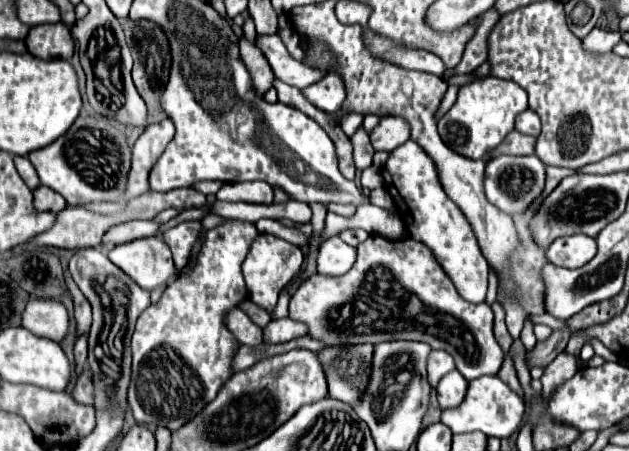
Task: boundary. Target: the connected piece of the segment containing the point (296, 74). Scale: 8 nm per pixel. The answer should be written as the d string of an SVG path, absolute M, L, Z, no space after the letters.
M264 35L256 37L260 49L264 51L274 75L282 79L288 85L294 85L298 89L306 89L318 81L324 79L324 71L304 65L302 61L296 61L288 49L284 47L282 39L278 35Z

